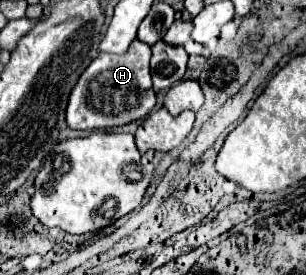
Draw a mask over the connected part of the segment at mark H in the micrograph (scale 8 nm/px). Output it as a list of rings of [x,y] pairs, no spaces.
[[[135,39],[125,55],[99,53],[97,59],[83,71],[77,85],[69,95],[67,125],[79,131],[91,131],[99,127],[117,127],[137,119],[143,119],[155,107],[155,91],[149,75],[151,47]]]

